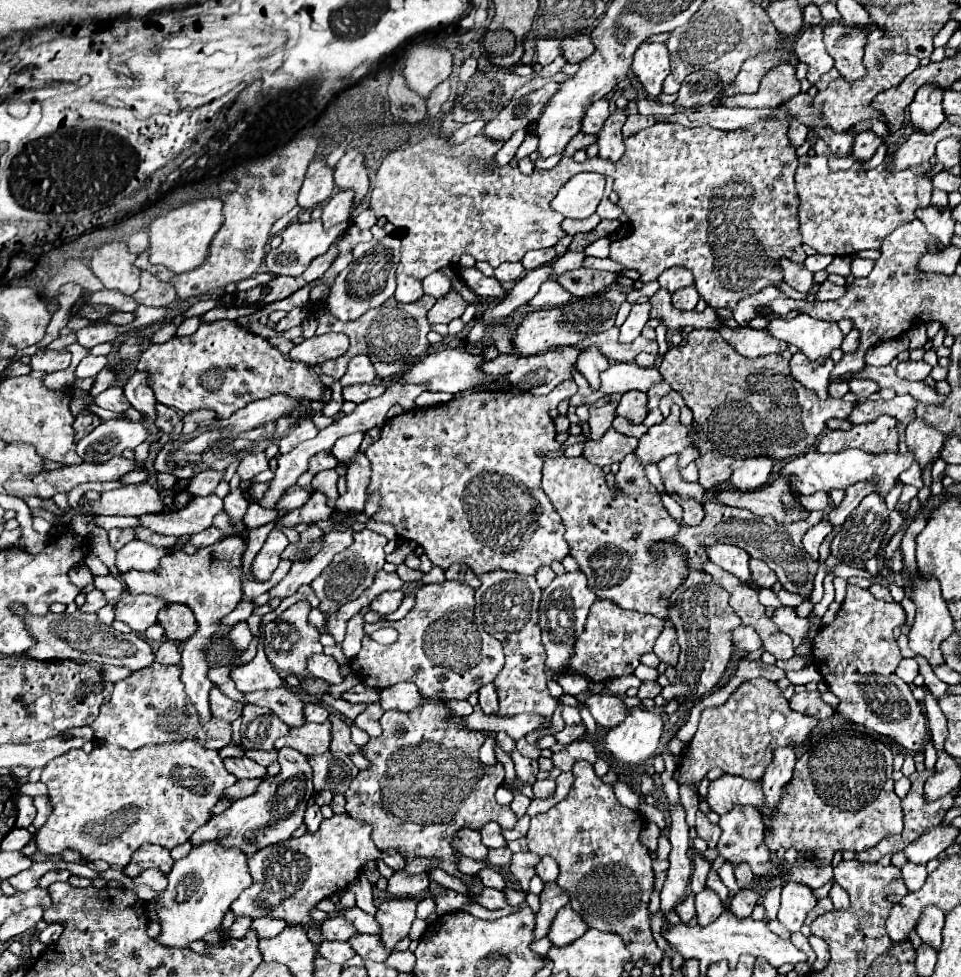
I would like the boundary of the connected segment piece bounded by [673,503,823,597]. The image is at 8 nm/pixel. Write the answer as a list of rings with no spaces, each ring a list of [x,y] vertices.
[[[705,503],[705,519],[697,527],[687,527],[683,525],[681,531],[675,535],[673,543],[685,549],[687,553],[687,567],[693,571],[703,571],[703,565],[707,563],[707,545],[715,543],[727,543],[727,545],[743,545],[743,551],[747,551],[751,557],[765,561],[779,577],[783,589],[791,593],[799,593],[807,597],[813,591],[813,577],[817,573],[817,561],[813,561],[801,545],[803,533],[813,527],[815,523],[821,521],[823,511],[813,511],[809,519],[781,525],[775,523],[773,517],[759,517],[753,515],[747,509],[737,509],[737,507],[727,507],[719,503]]]

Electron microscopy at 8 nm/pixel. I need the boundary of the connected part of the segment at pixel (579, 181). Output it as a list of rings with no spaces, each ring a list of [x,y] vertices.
[[[599,173],[573,175],[551,201],[551,207],[563,217],[585,219],[595,213],[605,189],[605,177]]]

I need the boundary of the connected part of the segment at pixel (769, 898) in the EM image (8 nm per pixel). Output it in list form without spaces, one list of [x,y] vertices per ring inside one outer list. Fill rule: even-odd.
[[[775,885],[775,887],[767,889],[765,895],[763,895],[763,905],[765,905],[765,909],[767,909],[767,919],[769,919],[769,921],[773,921],[773,919],[777,917],[777,911],[779,911],[779,893],[781,893],[781,889],[783,889],[783,885]]]

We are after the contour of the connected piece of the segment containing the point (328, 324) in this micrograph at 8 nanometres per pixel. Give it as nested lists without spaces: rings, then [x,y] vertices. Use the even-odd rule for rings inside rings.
[[[393,297],[389,301],[385,301],[381,307],[377,309],[371,309],[367,311],[365,315],[361,315],[357,321],[339,321],[335,317],[331,317],[323,307],[313,307],[315,313],[317,313],[317,333],[323,335],[323,333],[345,333],[351,341],[351,347],[345,355],[341,355],[339,359],[331,359],[331,361],[325,361],[321,365],[321,371],[331,375],[333,379],[341,379],[345,369],[347,369],[347,363],[349,359],[353,359],[355,355],[363,353],[371,359],[373,367],[375,367],[375,373],[377,377],[381,379],[391,379],[391,377],[397,377],[399,373],[403,373],[403,369],[407,369],[407,365],[411,365],[411,361],[417,361],[419,357],[423,357],[423,353],[429,349],[429,341],[427,341],[427,334],[431,331],[431,326],[427,321],[427,311],[435,305],[435,297],[421,297],[419,301],[415,303],[397,303]]]

